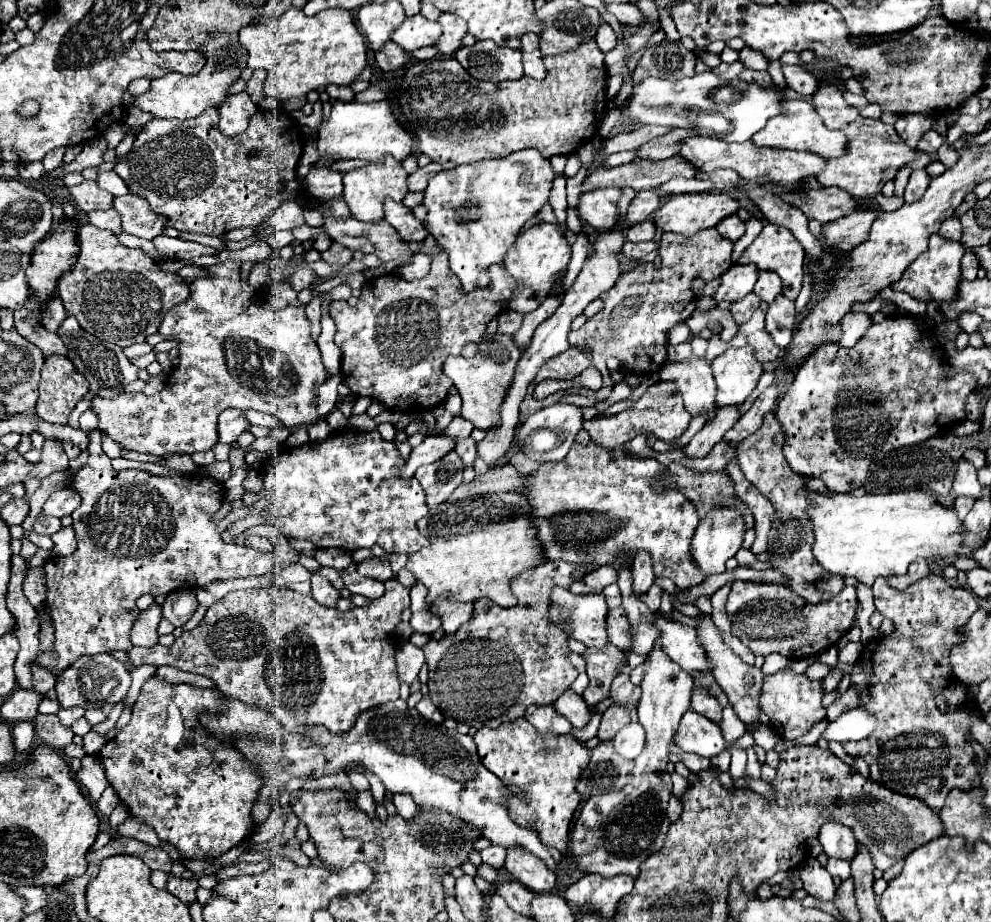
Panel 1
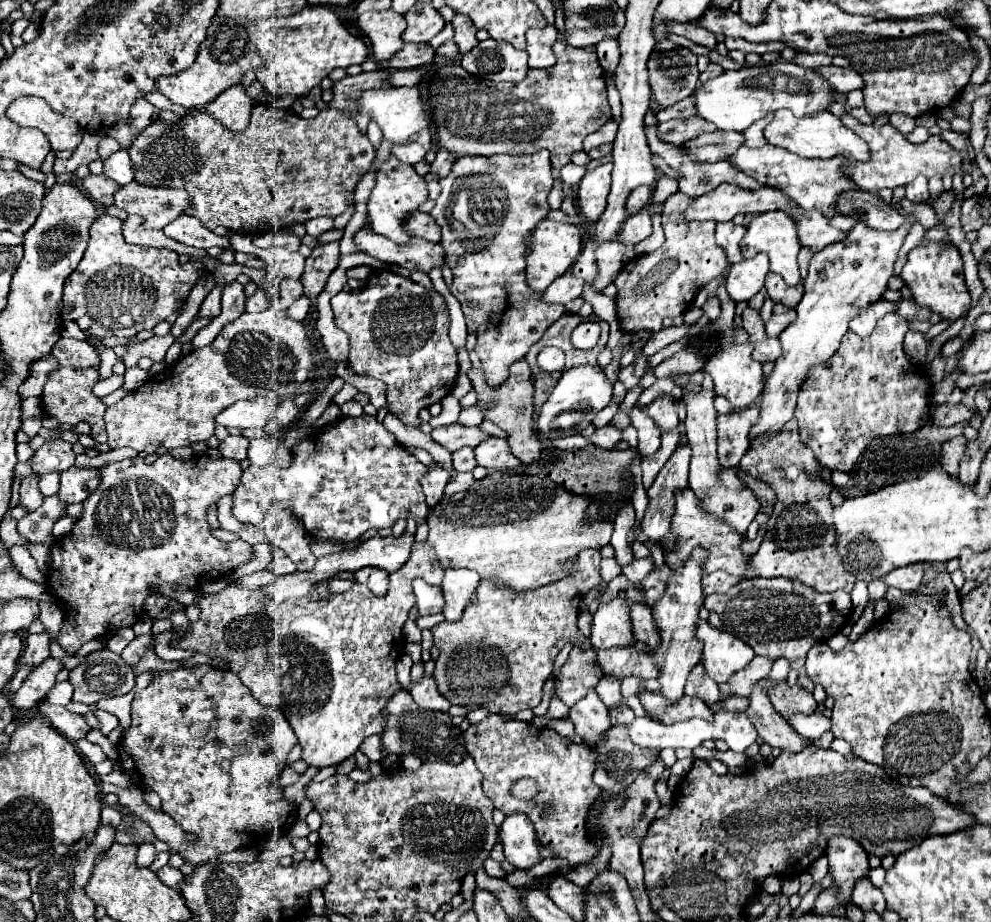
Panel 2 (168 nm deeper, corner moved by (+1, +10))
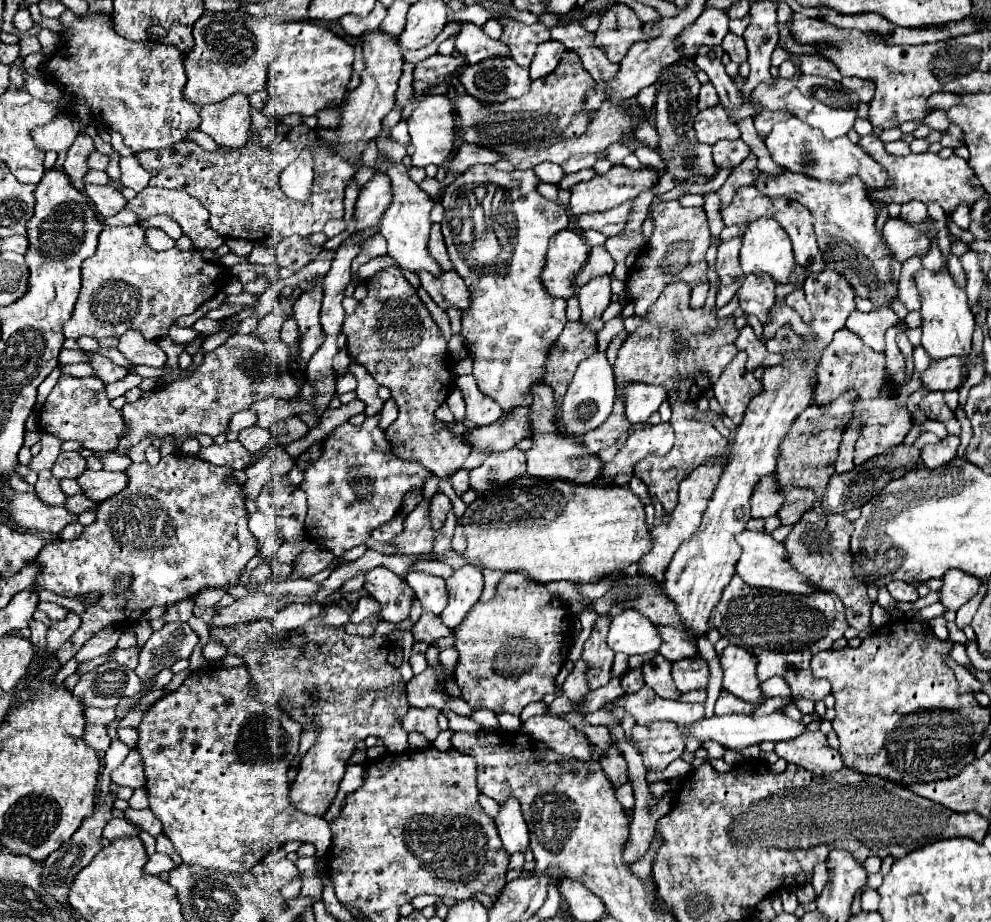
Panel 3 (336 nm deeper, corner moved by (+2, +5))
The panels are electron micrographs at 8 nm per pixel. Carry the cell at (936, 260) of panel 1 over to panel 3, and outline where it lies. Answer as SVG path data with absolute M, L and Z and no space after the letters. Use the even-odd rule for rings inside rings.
M920 270L916 274L916 286L922 296L922 346L932 360L944 360L950 356L968 358L972 350L972 332L974 332L974 316L966 302L966 292L956 286L952 274L948 270L930 272Z

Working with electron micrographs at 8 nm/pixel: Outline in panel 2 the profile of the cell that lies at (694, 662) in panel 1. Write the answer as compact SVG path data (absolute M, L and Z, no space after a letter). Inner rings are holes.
M705 619L697 623L695 637L703 643L703 667L707 675L713 677L717 683L727 681L729 675L743 669L755 657L753 649L741 643L741 639L719 631L717 627L711 627Z

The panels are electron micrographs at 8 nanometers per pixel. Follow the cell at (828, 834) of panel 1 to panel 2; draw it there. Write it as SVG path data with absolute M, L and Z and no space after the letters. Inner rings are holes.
M837 835L827 841L825 855L829 859L833 883L839 885L839 899L847 903L851 899L853 883L859 877L865 877L869 871L867 851L861 847L859 841L845 835Z

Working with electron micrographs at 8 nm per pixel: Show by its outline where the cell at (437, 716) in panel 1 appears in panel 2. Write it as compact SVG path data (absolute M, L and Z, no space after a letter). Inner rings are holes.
M423 677L419 683L411 685L409 693L413 695L415 703L419 703L419 707L423 709L431 709L431 711L447 711L451 707L451 703L439 695L435 679L433 677Z

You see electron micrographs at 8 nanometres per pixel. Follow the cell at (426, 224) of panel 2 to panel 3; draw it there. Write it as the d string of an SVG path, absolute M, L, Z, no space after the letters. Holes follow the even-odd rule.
M440 224L432 226L428 252L432 254L432 258L436 258L436 262L442 266L442 270L454 270L454 264L450 262L448 252L446 252L446 244L444 244L444 238L442 238L442 232L440 232Z

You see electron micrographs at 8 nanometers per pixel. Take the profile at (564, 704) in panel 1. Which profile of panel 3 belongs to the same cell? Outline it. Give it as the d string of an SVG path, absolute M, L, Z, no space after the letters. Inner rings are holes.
M608 748L604 758L600 760L608 780L614 784L614 788L622 786L628 782L628 768L626 768L626 760L624 756L618 752L618 748Z

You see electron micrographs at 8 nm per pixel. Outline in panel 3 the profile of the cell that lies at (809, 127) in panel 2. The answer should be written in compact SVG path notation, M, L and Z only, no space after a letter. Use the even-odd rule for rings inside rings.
M790 118L786 122L778 122L774 126L774 130L768 134L766 146L770 150L772 160L776 164L780 164L782 168L790 170L790 172L800 172L804 176L812 176L814 180L828 182L828 184L848 180L850 176L860 176L862 182L868 188L872 188L872 190L886 188L888 174L858 144L852 144L846 136L836 138L836 140L828 140L828 138L822 136L820 130L810 128L808 124L804 124L798 118Z

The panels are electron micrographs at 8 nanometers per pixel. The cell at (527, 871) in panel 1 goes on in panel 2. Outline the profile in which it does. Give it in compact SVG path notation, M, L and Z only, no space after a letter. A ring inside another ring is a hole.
M509 815L505 817L499 837L505 847L505 859L515 867L515 869L531 869L533 865L541 863L541 843L535 837L535 827L529 823L527 815Z

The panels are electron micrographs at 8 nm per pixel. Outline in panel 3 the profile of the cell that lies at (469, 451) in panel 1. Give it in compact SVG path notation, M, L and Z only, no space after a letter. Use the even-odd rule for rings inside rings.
M458 470L454 476L450 476L450 484L458 496L462 496L468 490L468 472Z

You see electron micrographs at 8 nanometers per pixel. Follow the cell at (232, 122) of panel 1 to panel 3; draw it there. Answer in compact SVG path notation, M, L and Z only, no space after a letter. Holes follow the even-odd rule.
M232 94L230 98L204 106L200 112L200 130L224 148L242 148L250 138L248 96Z

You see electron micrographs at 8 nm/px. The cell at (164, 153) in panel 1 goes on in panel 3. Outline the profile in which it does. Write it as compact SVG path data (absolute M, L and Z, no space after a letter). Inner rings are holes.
M252 136L244 148L222 148L218 152L206 152L190 140L172 144L162 150L140 152L138 160L142 168L152 174L150 186L182 188L194 196L210 212L208 224L220 236L258 242L268 238L272 232L280 232L282 236L310 236L322 232L328 220L344 216L344 188L346 182L354 176L356 166L344 162L338 154L332 154L332 150L318 140L312 194L308 202L296 202L290 200L280 188L282 170L298 156L298 150L292 144L288 144L288 148L290 156L282 156L280 148L270 152L262 146L256 146Z

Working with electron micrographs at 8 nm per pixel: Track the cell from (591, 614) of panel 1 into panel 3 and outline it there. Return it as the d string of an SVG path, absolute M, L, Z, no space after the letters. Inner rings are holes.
M624 610L616 618L612 618L608 646L614 652L624 652L628 656L658 652L662 640L658 626L654 626L646 616L636 610Z

